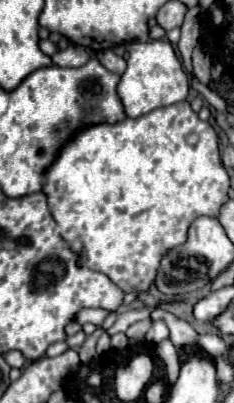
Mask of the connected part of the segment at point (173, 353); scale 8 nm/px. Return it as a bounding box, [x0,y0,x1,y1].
[155,338,179,386]

